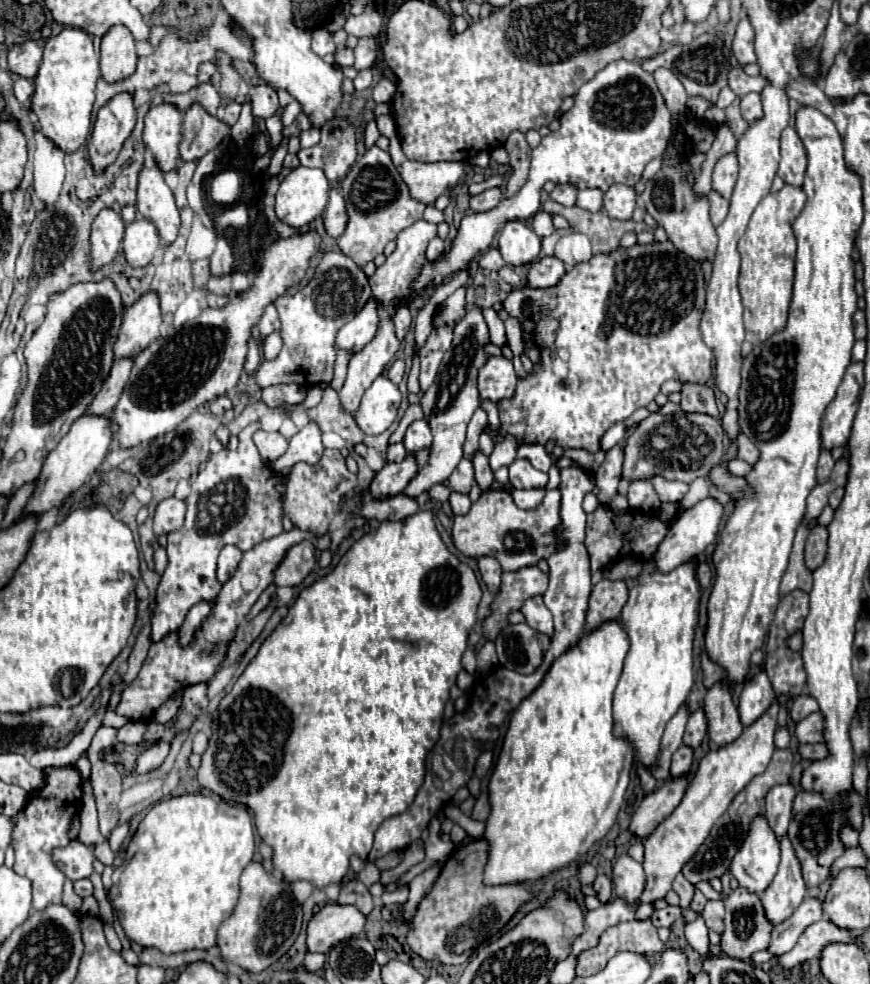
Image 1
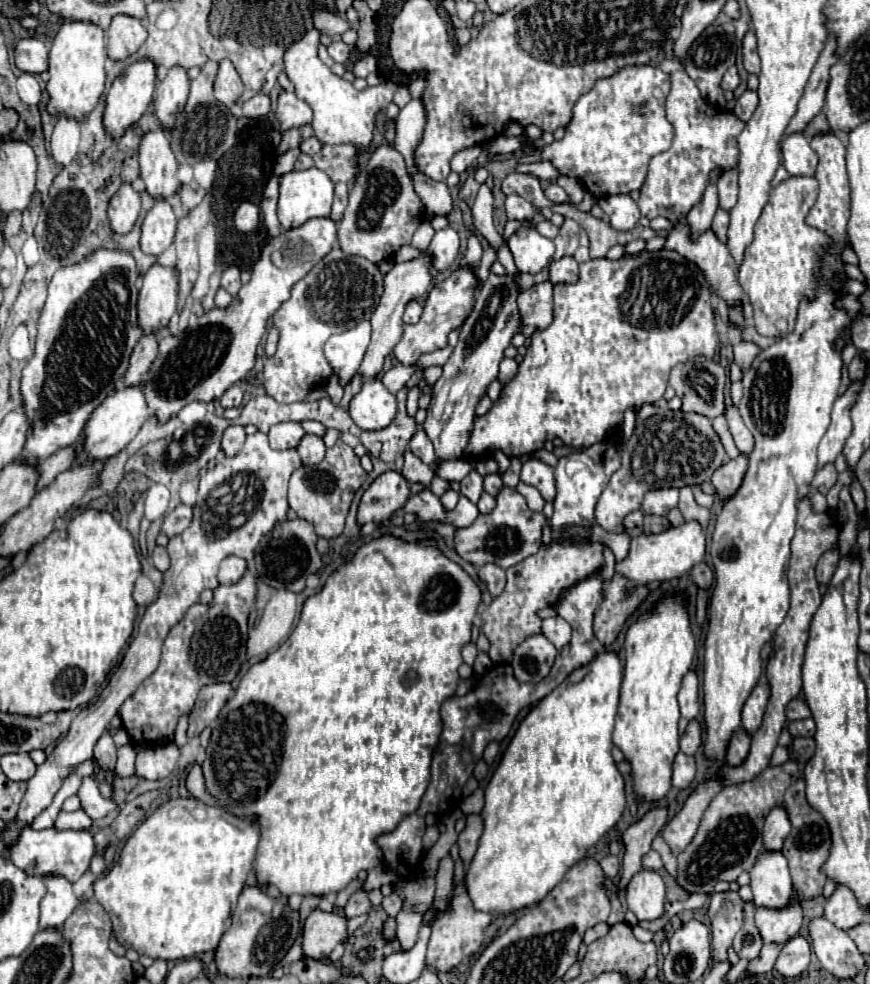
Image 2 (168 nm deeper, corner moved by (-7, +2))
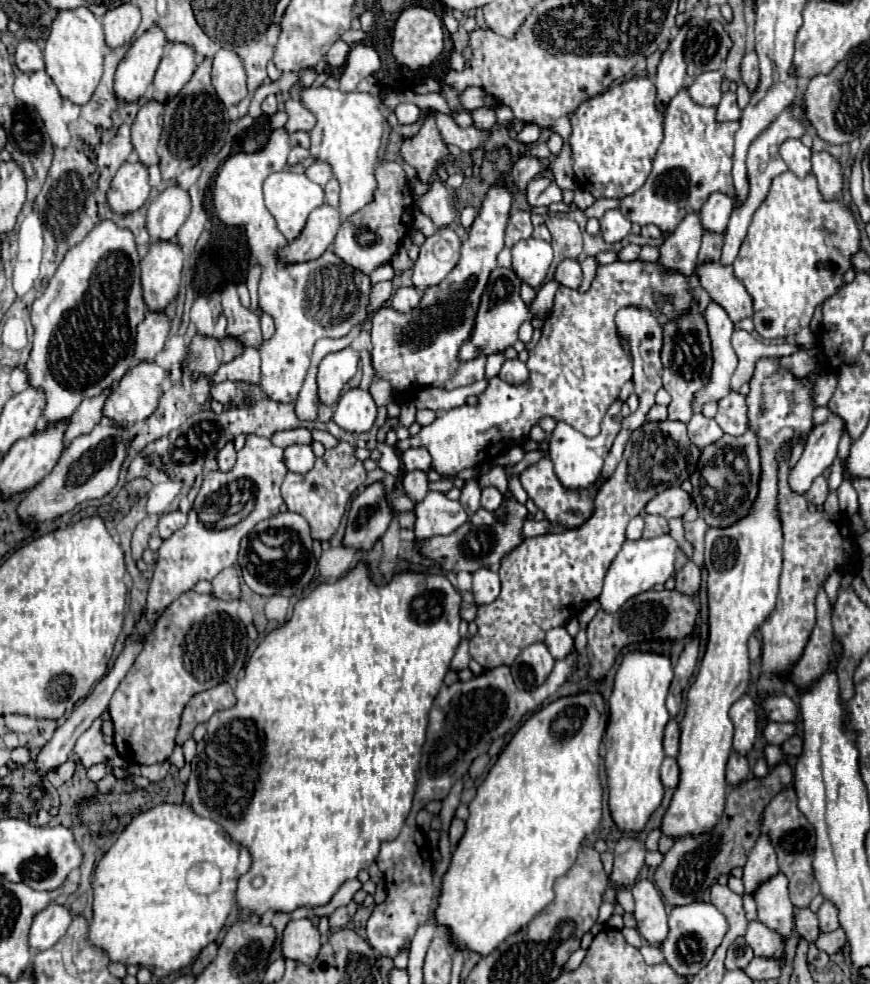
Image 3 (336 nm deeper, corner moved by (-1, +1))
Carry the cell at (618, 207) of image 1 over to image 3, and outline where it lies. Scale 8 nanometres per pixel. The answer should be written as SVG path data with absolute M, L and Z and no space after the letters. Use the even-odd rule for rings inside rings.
M617 208L605 212L605 216L599 222L601 222L603 240L607 244L617 244L617 242L621 242L631 232L631 222Z

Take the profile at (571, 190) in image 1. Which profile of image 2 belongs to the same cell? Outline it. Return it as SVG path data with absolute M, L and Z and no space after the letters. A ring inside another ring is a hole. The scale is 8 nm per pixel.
M551 183L551 185L545 189L545 197L547 197L549 201L553 201L553 203L565 203L565 201L569 201L569 195L567 195L557 183Z

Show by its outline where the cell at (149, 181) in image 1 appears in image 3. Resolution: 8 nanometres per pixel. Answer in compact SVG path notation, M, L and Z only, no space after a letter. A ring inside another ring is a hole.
M147 100L139 112L137 118L133 122L133 148L139 154L139 160L145 166L157 166L159 158L157 158L157 142L163 130L163 110L165 104L157 102L157 100Z

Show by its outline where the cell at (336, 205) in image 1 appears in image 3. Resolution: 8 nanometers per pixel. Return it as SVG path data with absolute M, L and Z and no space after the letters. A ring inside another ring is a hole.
M331 178L325 186L325 202L329 206L339 206L339 184L335 178Z

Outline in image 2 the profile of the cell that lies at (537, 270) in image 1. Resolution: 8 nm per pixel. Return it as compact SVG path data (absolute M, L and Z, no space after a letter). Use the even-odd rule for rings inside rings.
M561 257L549 265L549 281L557 283L575 283L579 279L579 263L573 257Z

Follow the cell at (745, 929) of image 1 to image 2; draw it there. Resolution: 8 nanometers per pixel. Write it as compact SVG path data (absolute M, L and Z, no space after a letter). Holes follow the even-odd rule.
M743 901L743 913L745 913L745 923L741 931L735 935L733 949L741 959L755 959L763 947L763 939L759 935L759 929L755 927L753 915L755 915L755 903L753 901Z

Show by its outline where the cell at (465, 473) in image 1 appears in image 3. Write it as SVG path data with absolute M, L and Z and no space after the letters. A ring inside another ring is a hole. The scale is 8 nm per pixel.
M467 480L465 482L465 488L461 490L459 502L461 502L461 506L465 508L465 512L469 516L473 516L481 508L481 502L479 500L481 500L481 488L477 486L477 480Z

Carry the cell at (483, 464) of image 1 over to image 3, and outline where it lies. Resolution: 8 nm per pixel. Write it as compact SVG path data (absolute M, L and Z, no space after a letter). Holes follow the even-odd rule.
M485 488L483 492L481 492L481 506L485 508L485 510L489 510L489 512L495 512L499 506L501 506L501 502L503 502L503 494L497 490L497 488Z

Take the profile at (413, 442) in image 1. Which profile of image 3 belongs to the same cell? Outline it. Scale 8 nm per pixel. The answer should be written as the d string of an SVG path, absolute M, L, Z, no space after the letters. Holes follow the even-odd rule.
M409 448L401 454L401 458L403 458L403 464L405 464L407 472L411 472L411 470L427 472L429 466L431 466L431 456L425 448Z

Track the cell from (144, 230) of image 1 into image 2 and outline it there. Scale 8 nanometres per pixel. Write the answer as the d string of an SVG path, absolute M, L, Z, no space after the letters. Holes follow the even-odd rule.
M155 201L141 225L141 251L145 255L161 255L171 243L177 229L177 217L169 201Z

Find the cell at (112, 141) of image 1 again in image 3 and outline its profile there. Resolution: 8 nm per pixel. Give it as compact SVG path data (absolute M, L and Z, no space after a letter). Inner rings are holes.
M153 26L135 38L115 74L115 94L125 102L135 102L151 90L157 64L161 62L167 38L161 26Z

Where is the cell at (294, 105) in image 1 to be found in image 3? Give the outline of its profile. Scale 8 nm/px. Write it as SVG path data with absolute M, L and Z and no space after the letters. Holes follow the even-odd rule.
M287 100L285 102L285 110L289 114L289 120L285 124L285 128L289 132L297 132L297 130L303 130L303 132L311 132L313 126L315 126L315 116L299 102L299 100Z

